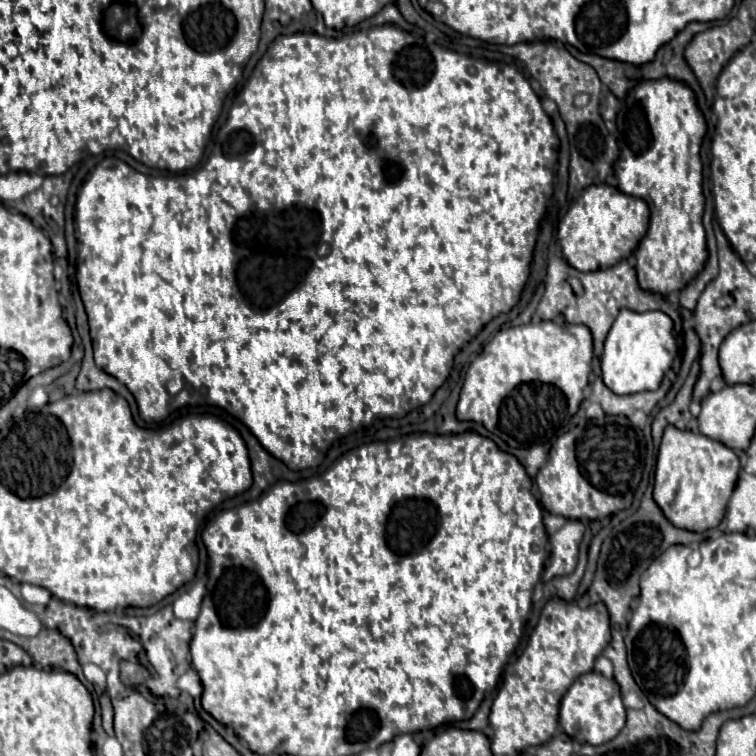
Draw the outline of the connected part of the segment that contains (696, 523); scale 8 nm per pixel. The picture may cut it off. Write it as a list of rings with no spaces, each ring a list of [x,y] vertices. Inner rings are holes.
[[[668,426],[664,430],[656,476],[654,476],[654,502],[660,506],[664,516],[682,530],[706,532],[716,528],[726,512],[730,490],[736,486],[740,472],[738,456],[724,444],[692,430],[678,430]]]

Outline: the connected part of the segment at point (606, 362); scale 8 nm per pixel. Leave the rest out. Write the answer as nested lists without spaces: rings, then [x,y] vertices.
[[[622,310],[614,320],[602,354],[602,380],[614,394],[636,394],[658,390],[666,370],[676,358],[676,336],[672,320],[664,312],[632,312]]]

